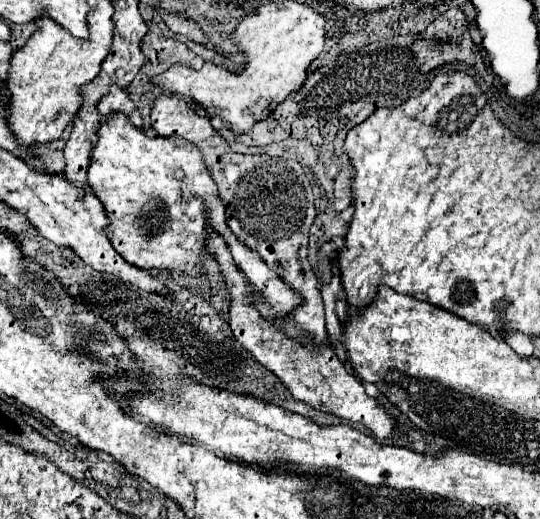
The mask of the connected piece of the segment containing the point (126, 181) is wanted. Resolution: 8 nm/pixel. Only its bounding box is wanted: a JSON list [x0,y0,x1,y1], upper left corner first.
[87,113,301,319]

